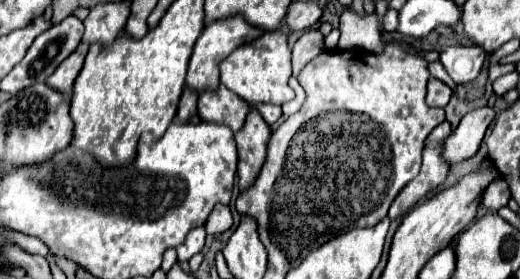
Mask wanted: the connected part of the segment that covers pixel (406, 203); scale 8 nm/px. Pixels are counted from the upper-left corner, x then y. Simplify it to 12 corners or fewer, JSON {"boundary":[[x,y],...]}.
{"boundary":[[444,121],[428,135],[422,171],[388,211],[390,219],[408,213],[422,197],[448,179],[442,157],[452,133]]}

